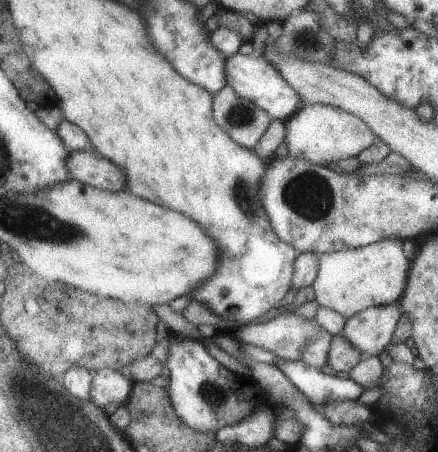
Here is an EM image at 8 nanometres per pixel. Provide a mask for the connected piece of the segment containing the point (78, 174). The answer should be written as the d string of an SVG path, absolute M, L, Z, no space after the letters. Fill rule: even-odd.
M74 151L68 164L74 179L105 191L118 192L127 188L124 171L96 151Z

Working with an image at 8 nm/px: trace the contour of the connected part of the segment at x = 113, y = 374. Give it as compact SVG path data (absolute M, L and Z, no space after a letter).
M103 369L94 372L90 391L90 400L100 407L105 407L110 402L126 404L133 389L134 381L130 381L117 369Z

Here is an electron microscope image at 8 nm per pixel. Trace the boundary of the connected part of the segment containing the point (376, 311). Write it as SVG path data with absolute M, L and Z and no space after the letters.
M400 301L364 309L345 321L342 335L353 345L356 345L363 352L364 356L380 355L393 340L393 334L402 313Z

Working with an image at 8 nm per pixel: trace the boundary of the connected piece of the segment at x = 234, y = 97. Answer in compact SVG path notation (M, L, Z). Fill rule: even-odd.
M226 85L217 93L213 94L213 115L214 120L242 147L253 149L264 136L271 123L271 116L252 101L239 97L236 91Z

